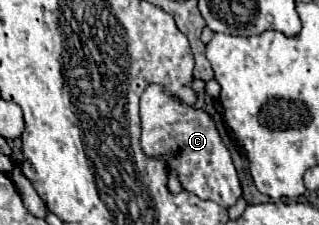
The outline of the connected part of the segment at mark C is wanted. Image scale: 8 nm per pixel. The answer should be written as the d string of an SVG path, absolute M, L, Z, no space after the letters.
M151 84L141 96L141 146L149 158L163 158L169 170L177 172L181 186L203 198L229 208L241 196L241 184L231 154L223 144L213 118L201 108L179 102L165 94L163 86Z

